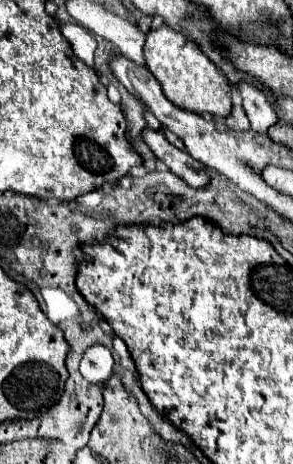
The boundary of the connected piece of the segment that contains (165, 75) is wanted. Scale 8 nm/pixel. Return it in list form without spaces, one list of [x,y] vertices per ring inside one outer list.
[[[170,25],[152,29],[146,35],[144,57],[146,57],[146,67],[156,75],[156,79],[160,81],[164,93],[168,95],[168,99],[172,99],[172,103],[198,115],[216,115],[216,117],[230,115],[232,87],[226,75],[222,75],[220,69],[184,33],[172,29]]]

